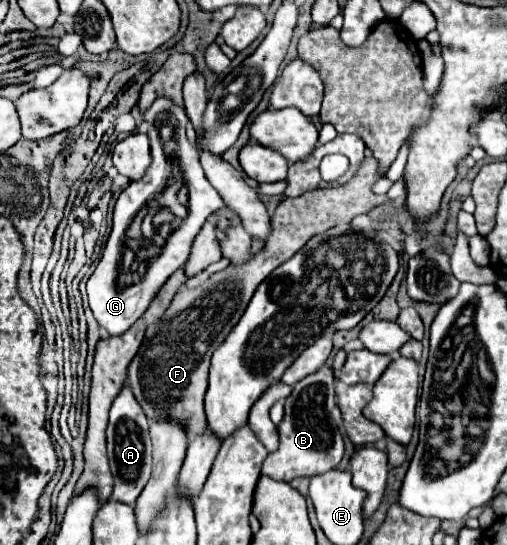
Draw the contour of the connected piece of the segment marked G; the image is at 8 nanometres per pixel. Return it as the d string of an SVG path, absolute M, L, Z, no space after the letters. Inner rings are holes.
M156 98L154 104L144 112L144 118L146 118L146 122L150 126L148 136L150 136L150 146L152 146L152 164L148 166L146 174L140 180L130 182L130 186L126 190L122 190L122 194L118 196L116 208L114 208L114 226L112 226L112 232L110 232L110 240L106 242L104 256L102 256L100 264L96 266L94 274L88 280L88 302L90 302L90 310L92 310L94 318L96 318L96 322L108 332L108 336L122 336L148 310L148 306L158 296L158 292L164 286L164 282L178 268L182 268L184 262L188 260L190 246L192 246L198 230L206 222L206 218L224 206L222 196L218 194L218 190L204 176L204 170L202 170L200 160L198 160L198 150L186 140L184 128L186 128L188 116L186 116L184 108L172 104L172 100L168 100L168 98ZM160 112L168 112L168 118L166 120L160 120L158 118ZM164 126L168 126L170 132L172 132L172 136L176 138L176 150L172 154L166 154L164 152L164 144L162 144L162 136L160 136L160 132L162 132ZM170 158L184 158L184 180L186 180L188 190L194 190L194 202L190 202L188 216L184 218L184 222L180 224L180 228L170 234L170 238L166 240L164 248L160 250L160 254L156 258L152 258L148 262L146 270L144 272L126 270L128 266L122 266L124 234L126 234L128 226L132 224L134 216L138 214L138 210L142 208L142 200L152 200L152 198L156 198L156 194L165 189L170 176L172 176L172 164L168 162ZM128 190L130 190L130 198L128 198Z

